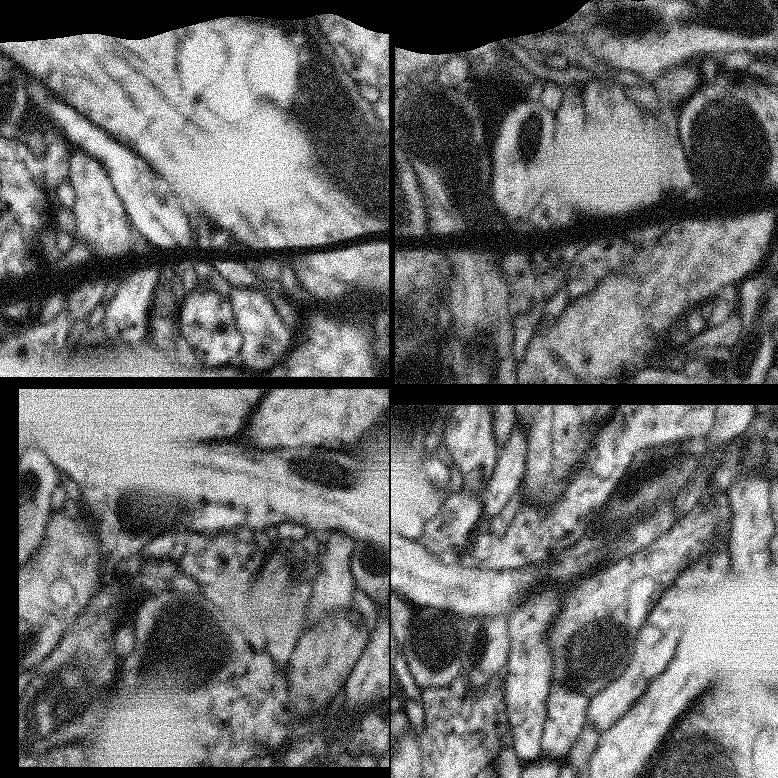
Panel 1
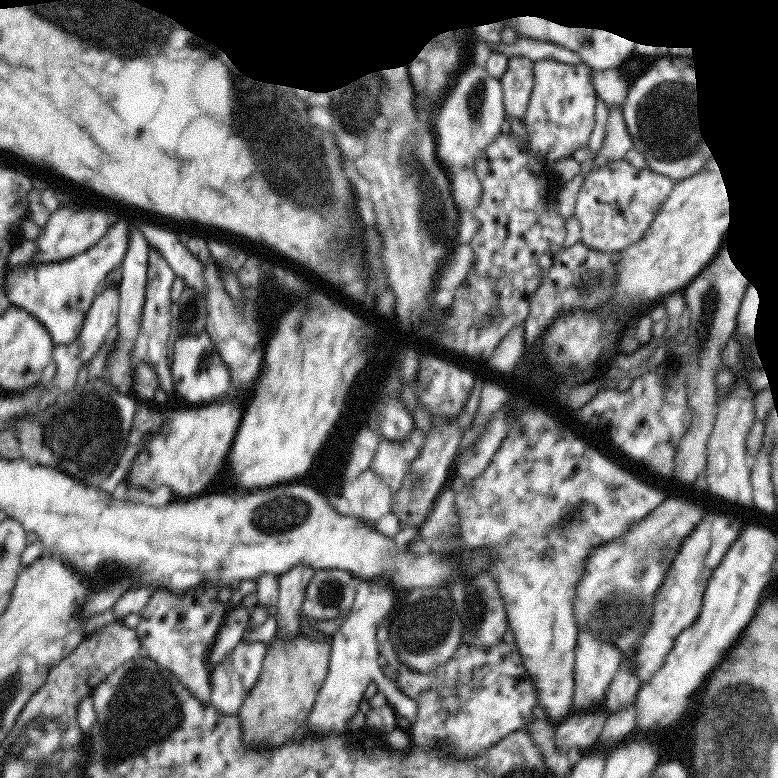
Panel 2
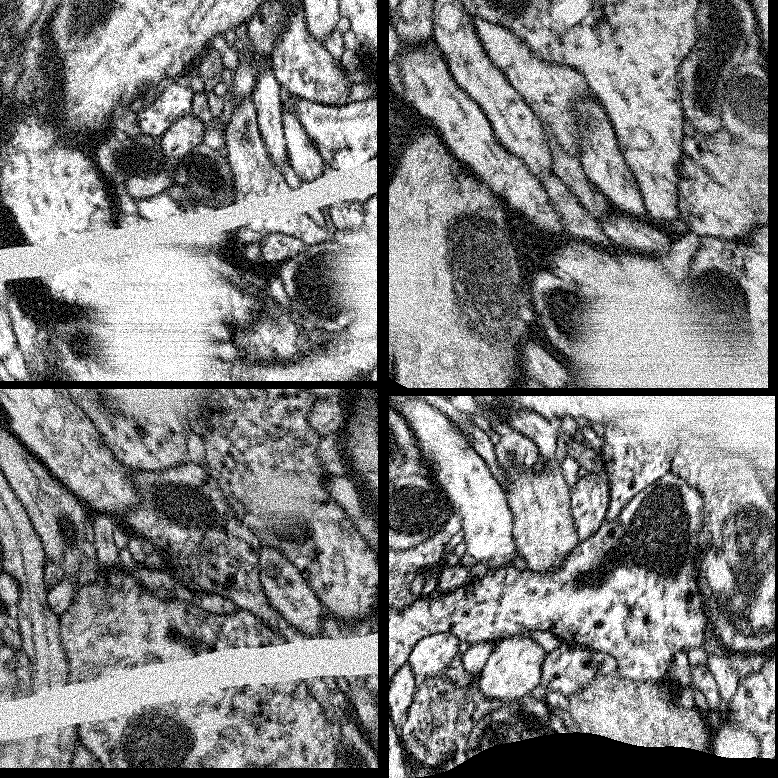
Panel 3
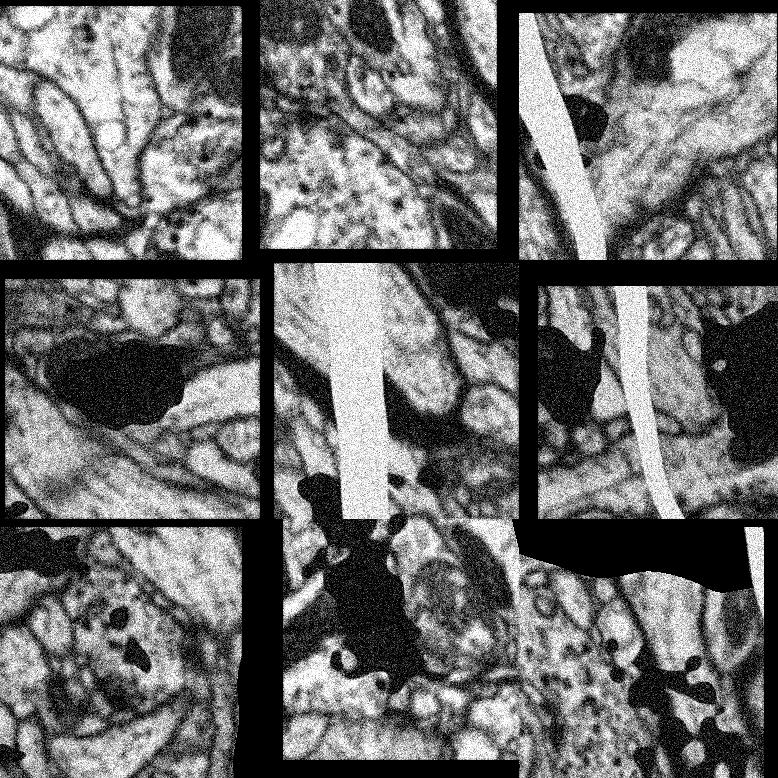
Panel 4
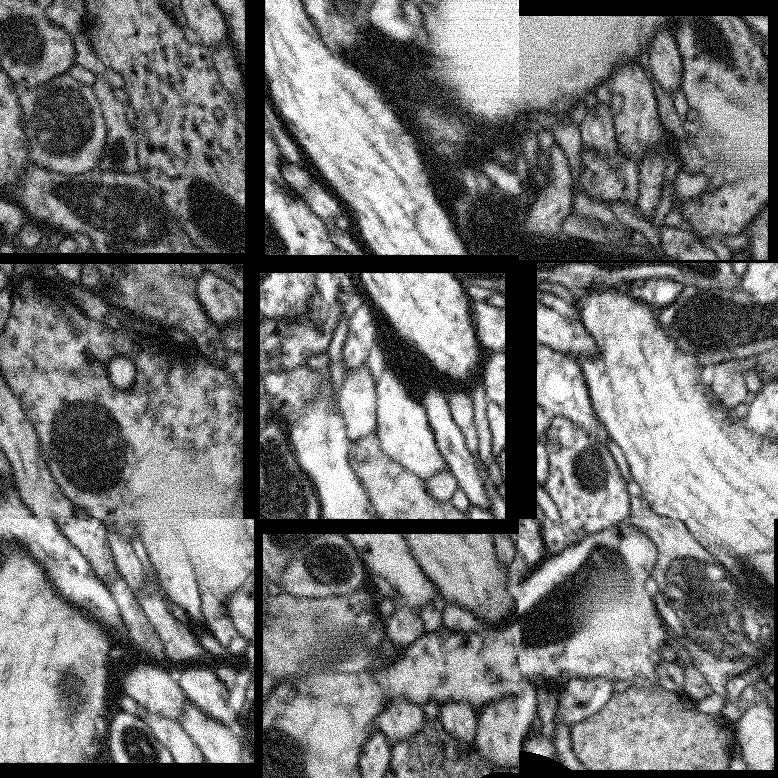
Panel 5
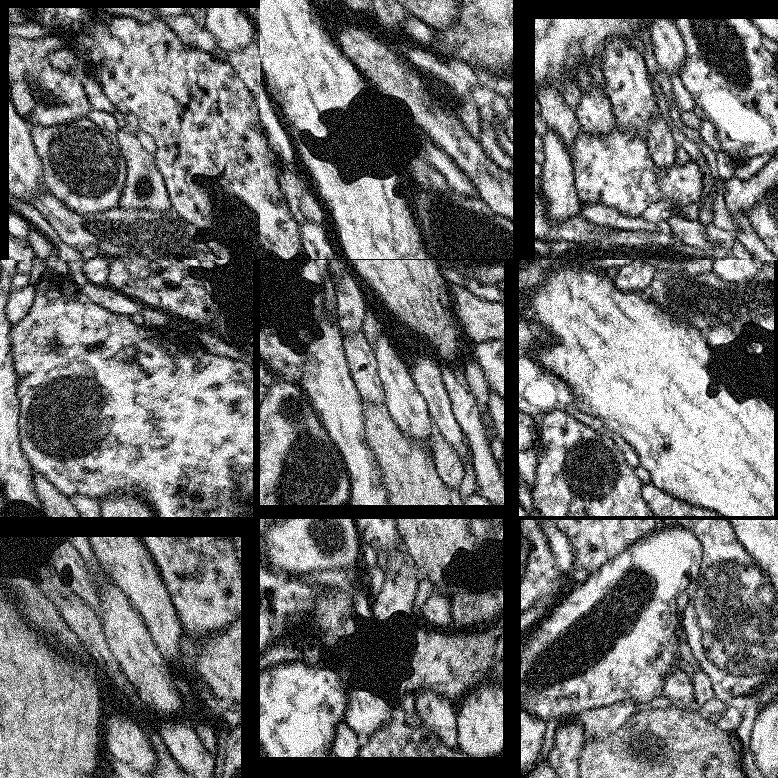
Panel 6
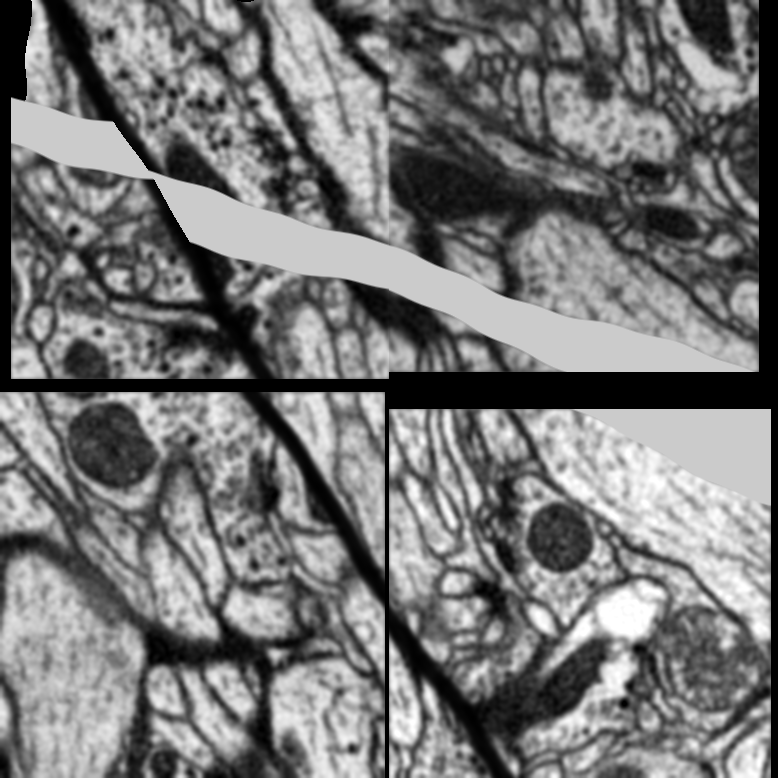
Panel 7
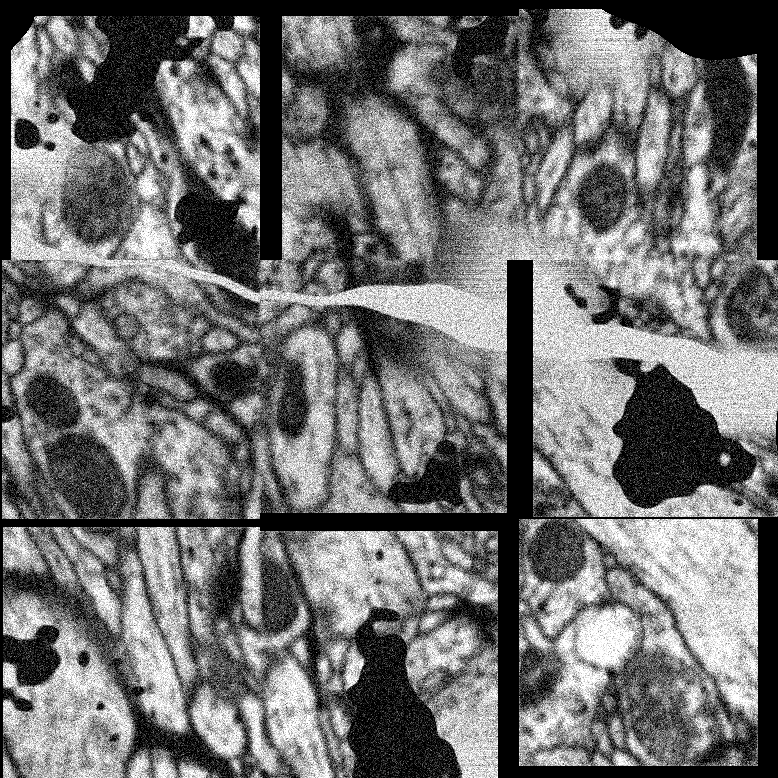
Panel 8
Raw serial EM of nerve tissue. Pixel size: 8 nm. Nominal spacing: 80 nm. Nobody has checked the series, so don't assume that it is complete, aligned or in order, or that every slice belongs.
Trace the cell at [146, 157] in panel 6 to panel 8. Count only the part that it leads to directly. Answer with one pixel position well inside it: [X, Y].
[152, 253]

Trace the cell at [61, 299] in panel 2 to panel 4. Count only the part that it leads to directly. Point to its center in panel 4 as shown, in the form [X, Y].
[100, 763]

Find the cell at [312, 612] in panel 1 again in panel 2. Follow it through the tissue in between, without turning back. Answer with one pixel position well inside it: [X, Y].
[292, 584]

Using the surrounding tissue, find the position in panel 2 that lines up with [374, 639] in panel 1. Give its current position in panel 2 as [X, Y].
[337, 676]

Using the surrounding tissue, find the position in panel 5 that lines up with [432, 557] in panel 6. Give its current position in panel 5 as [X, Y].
[447, 567]

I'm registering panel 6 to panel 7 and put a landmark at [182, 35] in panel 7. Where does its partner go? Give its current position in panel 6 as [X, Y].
[190, 42]

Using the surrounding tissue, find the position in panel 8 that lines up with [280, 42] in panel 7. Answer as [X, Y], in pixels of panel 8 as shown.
[339, 117]

